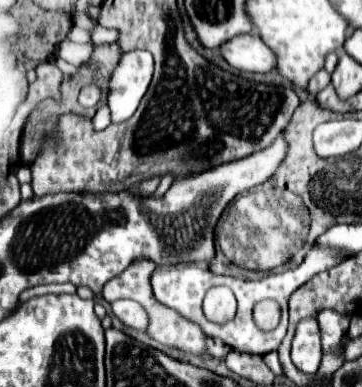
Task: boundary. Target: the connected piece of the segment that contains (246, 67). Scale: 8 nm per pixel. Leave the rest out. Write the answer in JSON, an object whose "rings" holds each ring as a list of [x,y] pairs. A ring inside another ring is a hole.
{"rings":[[[255,32],[227,40],[221,54],[241,72],[273,72],[277,66],[277,54]]]}

